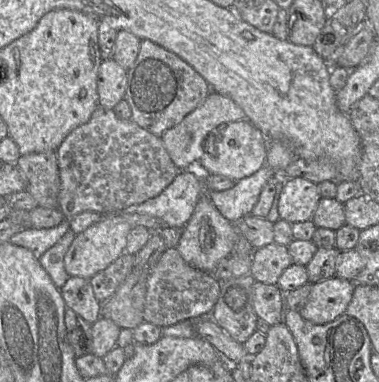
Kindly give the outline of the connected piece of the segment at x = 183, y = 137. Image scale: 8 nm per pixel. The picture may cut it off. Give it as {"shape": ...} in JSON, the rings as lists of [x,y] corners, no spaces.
{"shape":[[[211,91],[206,100],[199,107],[197,107],[195,110],[193,110],[191,113],[185,116],[179,124],[166,130],[160,137],[162,138],[163,144],[171,160],[180,171],[196,168],[196,165],[198,164],[201,156],[204,153],[204,145],[207,144],[207,140],[209,138],[213,138],[215,136],[214,134],[211,137],[208,137],[208,134],[219,125],[220,131],[228,123],[243,119],[246,119],[246,114],[233,100],[215,91]]]}

